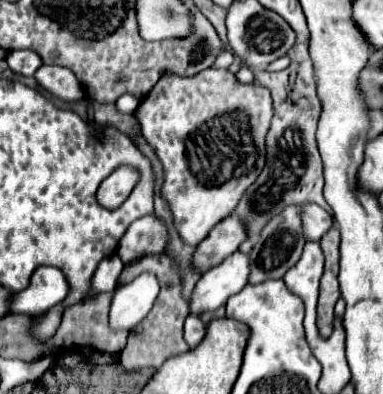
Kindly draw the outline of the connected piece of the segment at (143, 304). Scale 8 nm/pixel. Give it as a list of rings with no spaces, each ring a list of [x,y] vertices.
[[[145,273],[126,285],[118,285],[110,307],[110,327],[114,331],[136,327],[152,309],[159,290],[156,277]]]

